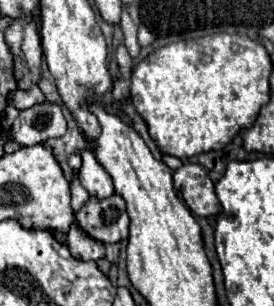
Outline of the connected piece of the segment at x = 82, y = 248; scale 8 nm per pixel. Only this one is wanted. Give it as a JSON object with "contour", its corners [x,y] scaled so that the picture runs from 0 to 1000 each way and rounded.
{"contour":[[[285,725],[255,739],[241,791],[263,837],[285,850],[365,850],[380,837],[380,797],[358,797],[358,784],[328,784],[328,771],[314,771],[299,745],[285,745]]]}

